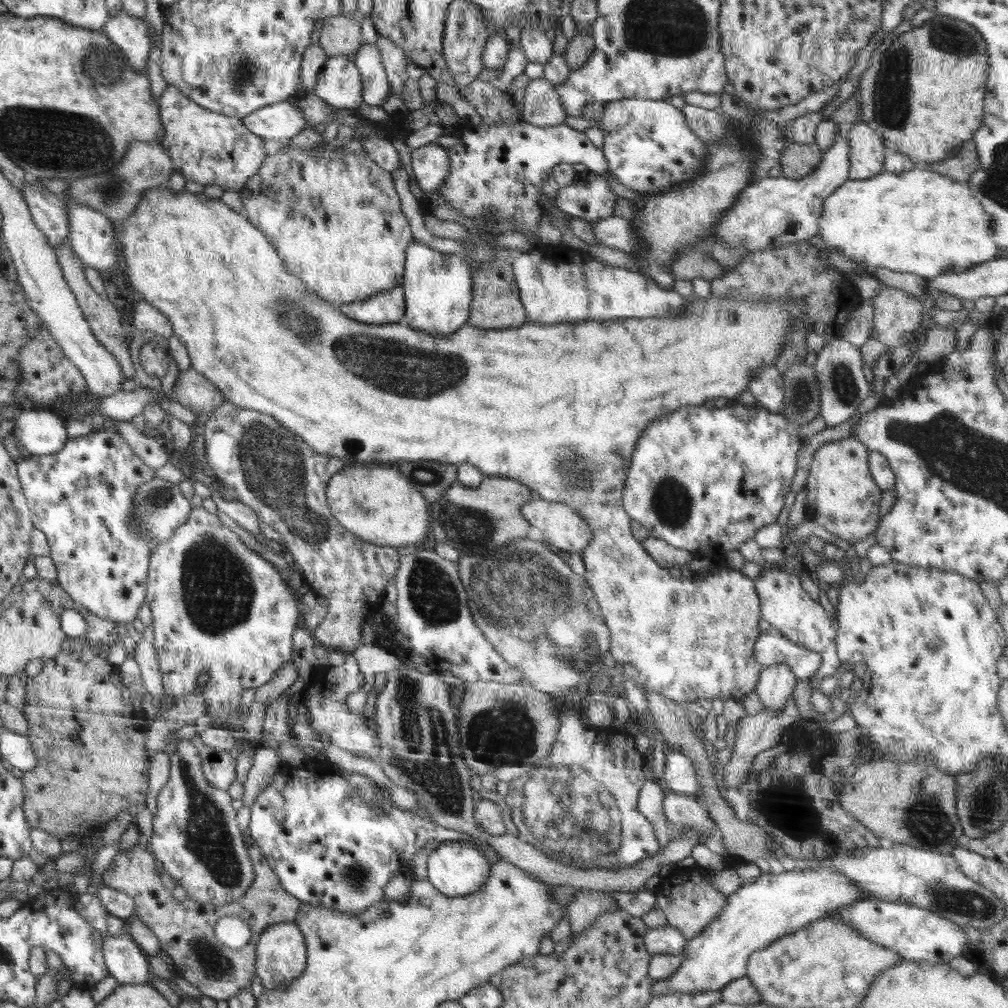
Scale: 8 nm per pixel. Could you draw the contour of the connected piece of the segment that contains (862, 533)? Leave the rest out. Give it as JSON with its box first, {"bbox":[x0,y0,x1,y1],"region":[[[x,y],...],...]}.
{"bbox":[804,436,882,545],"region":[[[854,436],[822,444],[815,450],[804,488],[807,494],[805,518],[852,545],[875,535],[881,519],[878,506],[882,491],[871,475],[869,454],[867,446]]]}

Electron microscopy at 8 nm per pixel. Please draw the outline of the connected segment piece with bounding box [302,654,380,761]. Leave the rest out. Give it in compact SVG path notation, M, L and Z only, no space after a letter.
M346 654L345 662L339 666L318 666L314 679L303 690L304 706L310 717L312 729L319 733L326 742L352 752L355 756L370 758L377 761L380 756L380 741L376 734L374 720L375 702L378 692L374 688L367 697L364 710L351 712L346 705L348 694L357 692L364 684L364 675L360 672L356 659L351 654Z

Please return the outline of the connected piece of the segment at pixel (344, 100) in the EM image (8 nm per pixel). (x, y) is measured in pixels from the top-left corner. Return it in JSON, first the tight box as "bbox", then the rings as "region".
{"bbox":[313,55,363,111],"region":[[[346,55],[327,57],[313,92],[335,108],[356,111],[363,101],[361,73]]]}

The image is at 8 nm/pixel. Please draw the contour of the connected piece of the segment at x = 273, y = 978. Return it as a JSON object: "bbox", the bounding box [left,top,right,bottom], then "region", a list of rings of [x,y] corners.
{"bbox":[255,921,307,990],"region":[[[295,921],[273,924],[260,935],[255,967],[264,989],[280,990],[303,974],[306,968],[307,948],[305,938]]]}

